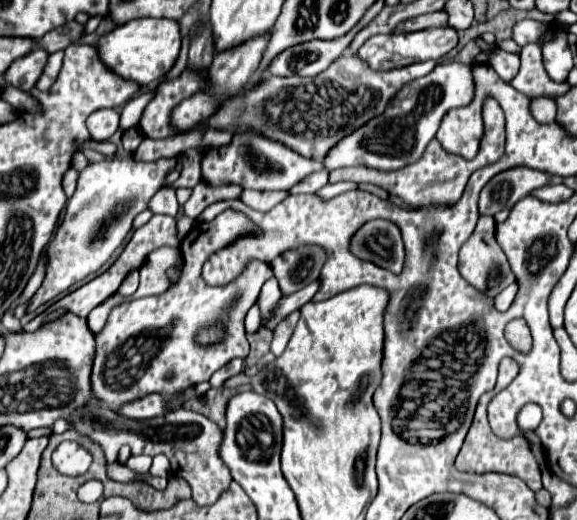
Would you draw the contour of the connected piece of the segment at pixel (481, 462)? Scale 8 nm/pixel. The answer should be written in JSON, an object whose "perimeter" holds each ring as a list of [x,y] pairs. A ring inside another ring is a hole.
{"perimeter":[[[476,408],[474,422],[468,430],[468,436],[464,440],[464,446],[456,458],[456,468],[462,472],[480,472],[480,474],[482,472],[504,472],[504,474],[512,474],[512,476],[522,478],[530,490],[542,488],[540,470],[538,470],[538,464],[534,462],[534,456],[530,454],[530,448],[526,446],[526,438],[524,436],[516,436],[512,440],[498,438],[488,426],[486,410],[478,410],[478,408]]]}

